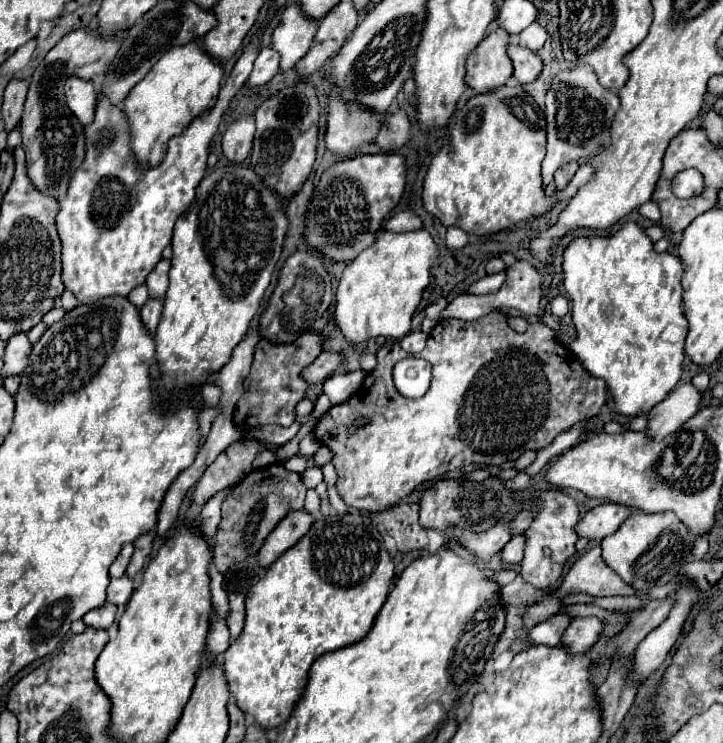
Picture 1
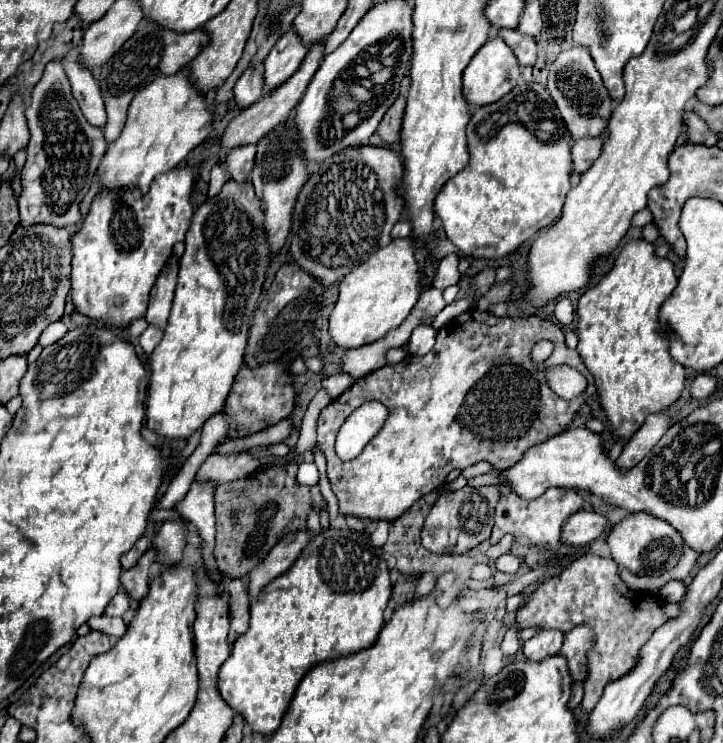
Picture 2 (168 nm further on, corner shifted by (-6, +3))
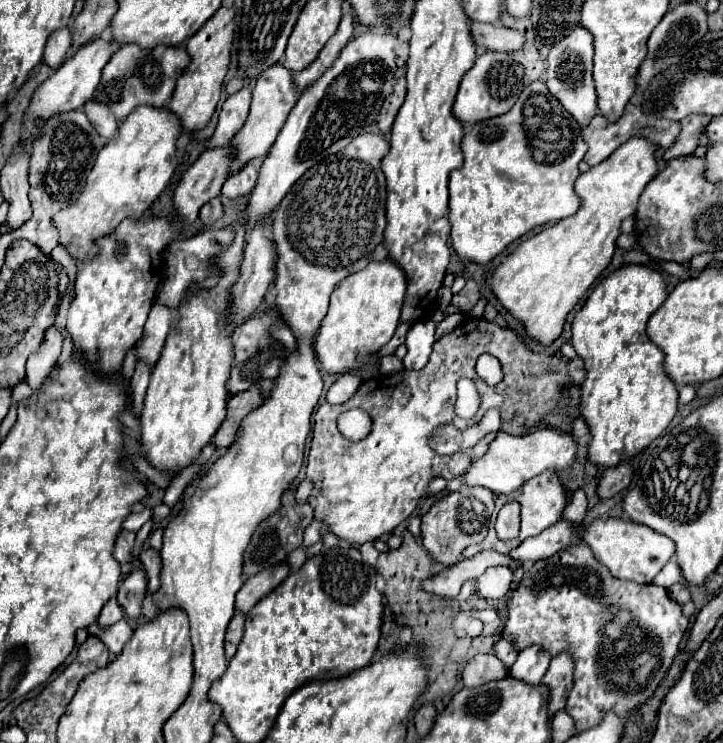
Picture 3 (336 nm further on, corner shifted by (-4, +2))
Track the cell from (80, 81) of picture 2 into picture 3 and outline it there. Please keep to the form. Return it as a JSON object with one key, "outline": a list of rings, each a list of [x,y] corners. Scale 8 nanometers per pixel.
{"outline":[[[89,101],[89,103],[85,105],[85,113],[87,113],[89,121],[93,123],[93,127],[97,129],[97,133],[101,133],[107,141],[117,137],[119,121],[117,121],[115,115],[109,111],[109,107],[105,107],[105,105],[101,105],[101,103],[95,103],[95,101]]]}

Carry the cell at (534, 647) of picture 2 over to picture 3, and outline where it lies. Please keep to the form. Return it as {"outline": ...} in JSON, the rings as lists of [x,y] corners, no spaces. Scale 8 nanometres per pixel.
{"outline":[[[527,647],[525,651],[519,653],[517,661],[511,665],[511,671],[509,675],[525,681],[525,683],[531,683],[531,685],[539,685],[547,667],[549,667],[549,661],[551,657],[545,655],[539,647]]]}

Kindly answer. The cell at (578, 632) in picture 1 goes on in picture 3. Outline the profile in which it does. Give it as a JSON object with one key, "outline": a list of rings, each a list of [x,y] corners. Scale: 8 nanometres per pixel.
{"outline":[[[561,653],[559,657],[551,659],[551,665],[541,681],[541,685],[549,687],[549,717],[565,707],[567,693],[573,685],[573,659],[569,653]]]}

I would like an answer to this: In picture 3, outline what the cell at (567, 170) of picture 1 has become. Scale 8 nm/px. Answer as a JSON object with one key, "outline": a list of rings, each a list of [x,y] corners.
{"outline":[[[629,103],[629,105],[625,107],[623,115],[619,117],[619,121],[609,123],[605,117],[595,115],[595,117],[591,119],[591,123],[583,129],[583,137],[585,137],[587,145],[589,145],[589,151],[585,153],[585,161],[587,161],[589,165],[601,163],[603,159],[607,159],[617,147],[621,147],[621,145],[623,145],[627,139],[631,139],[631,137],[643,137],[643,139],[649,139],[653,145],[657,145],[657,147],[661,147],[661,149],[667,149],[667,147],[671,147],[671,145],[675,143],[679,131],[681,131],[681,125],[679,125],[677,121],[649,117],[649,115],[641,113],[639,107],[635,107],[635,105]]]}

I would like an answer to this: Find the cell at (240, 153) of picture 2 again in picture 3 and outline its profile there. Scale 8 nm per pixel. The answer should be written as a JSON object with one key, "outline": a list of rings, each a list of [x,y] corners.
{"outline":[[[247,163],[239,173],[227,177],[221,195],[227,199],[247,197],[253,191],[255,183],[257,183],[257,167],[255,167],[255,163]]]}

